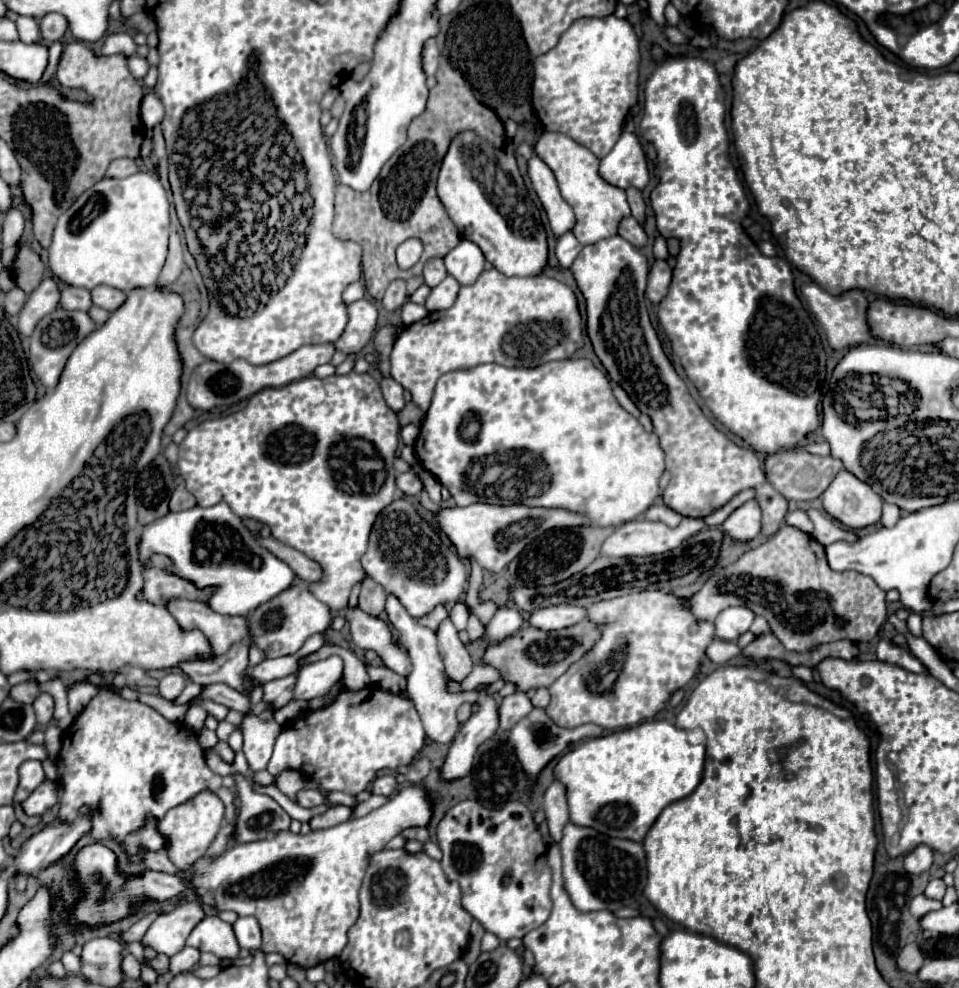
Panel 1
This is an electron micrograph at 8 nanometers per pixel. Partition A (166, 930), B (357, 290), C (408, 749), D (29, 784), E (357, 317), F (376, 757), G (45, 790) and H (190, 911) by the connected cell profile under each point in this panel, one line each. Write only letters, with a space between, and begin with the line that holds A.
A H
B
C F
D
E
G

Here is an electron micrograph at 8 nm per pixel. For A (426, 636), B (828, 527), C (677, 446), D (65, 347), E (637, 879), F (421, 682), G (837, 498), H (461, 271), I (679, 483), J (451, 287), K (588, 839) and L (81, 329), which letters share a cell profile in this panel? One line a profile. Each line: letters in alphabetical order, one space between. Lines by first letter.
A F
B
C I
D L
E K
G
H
J

